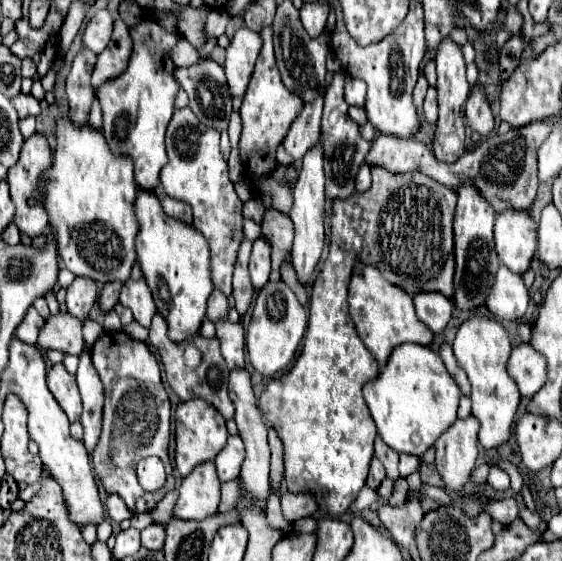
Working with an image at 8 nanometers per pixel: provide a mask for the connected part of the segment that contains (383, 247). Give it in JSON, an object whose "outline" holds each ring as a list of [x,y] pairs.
{"outline":[[[372,167],[372,185],[366,193],[354,193],[350,195],[348,199],[336,199],[332,201],[332,209],[330,209],[330,221],[332,221],[332,243],[330,243],[330,253],[328,253],[328,259],[324,261],[322,269],[320,269],[320,275],[316,277],[314,285],[312,285],[312,299],[310,299],[310,319],[308,319],[308,331],[306,331],[306,337],[304,337],[304,347],[302,347],[302,353],[298,357],[298,361],[294,363],[292,371],[286,373],[284,377],[280,379],[272,379],[266,389],[262,391],[260,399],[258,399],[258,405],[260,409],[264,407],[264,417],[272,423],[272,427],[276,429],[276,433],[280,435],[282,439],[282,445],[284,445],[284,477],[286,477],[286,485],[288,485],[288,491],[290,493],[310,493],[316,497],[318,501],[318,509],[322,515],[332,515],[332,517],[342,517],[350,505],[354,503],[354,499],[358,497],[358,491],[366,485],[366,477],[368,477],[368,465],[370,465],[370,459],[374,455],[374,437],[376,437],[376,425],[372,425],[372,417],[368,417],[368,407],[364,405],[364,395],[362,395],[362,387],[366,381],[374,379],[378,375],[378,363],[376,359],[372,357],[372,353],[364,347],[364,343],[360,341],[358,333],[356,333],[356,327],[350,319],[350,313],[348,313],[348,301],[346,301],[346,295],[348,295],[348,283],[350,283],[350,275],[352,275],[352,267],[356,263],[356,259],[364,261],[364,263],[372,263],[376,267],[380,267],[382,275],[392,283],[392,285],[398,285],[402,287],[406,293],[414,295],[414,293],[420,293],[420,291],[440,291],[444,293],[448,299],[452,299],[452,291],[454,291],[454,257],[448,257],[454,253],[454,229],[452,229],[452,217],[454,217],[454,211],[456,211],[456,201],[458,201],[458,193],[436,183],[434,179],[426,177],[424,173],[420,171],[412,171],[412,173],[390,173],[388,169],[384,167]]]}

